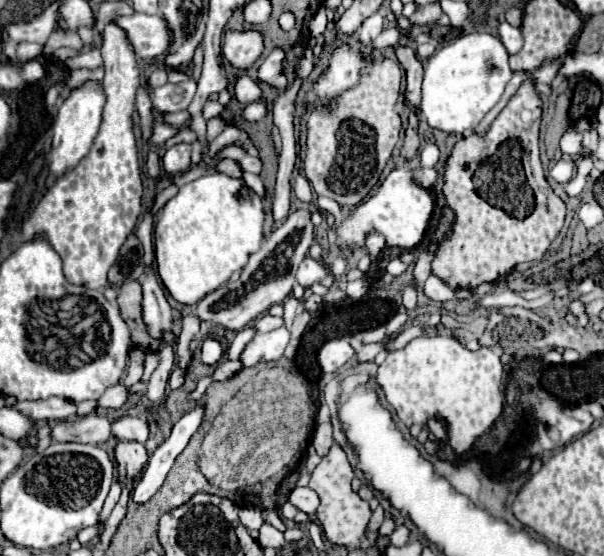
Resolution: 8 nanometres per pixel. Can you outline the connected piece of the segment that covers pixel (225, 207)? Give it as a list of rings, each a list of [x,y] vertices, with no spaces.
[[[205,174],[187,182],[179,192],[161,208],[155,224],[155,260],[157,272],[169,294],[181,304],[197,304],[209,292],[221,288],[233,272],[247,264],[247,258],[257,252],[263,240],[263,198],[249,190],[241,178],[227,174]]]

